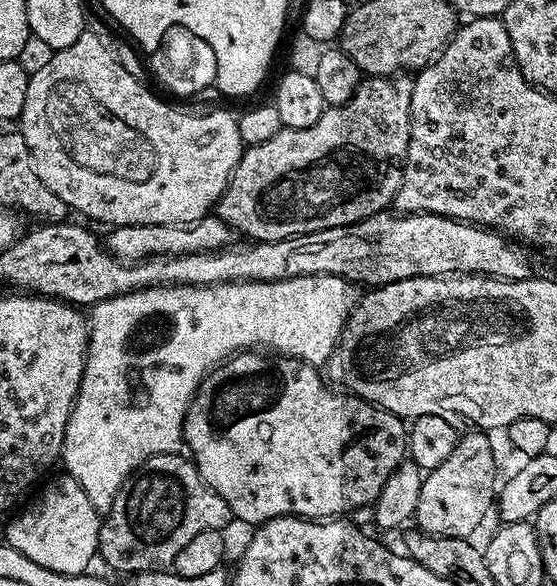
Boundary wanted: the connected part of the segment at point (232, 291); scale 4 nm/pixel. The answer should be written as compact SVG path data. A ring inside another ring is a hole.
M320 274L319 276L297 276L287 280L237 280L227 284L163 284L152 288L138 288L134 292L125 292L93 305L88 312L90 340L86 343L86 365L84 366L84 374L80 382L80 390L76 394L76 402L72 406L72 414L68 418L68 426L64 434L64 446L62 447L62 455L60 457L61 463L63 465L66 463L65 471L76 482L80 482L84 494L88 494L88 502L92 502L94 509L100 514L104 514L112 506L112 502L119 490L129 481L134 471L144 461L161 452L181 453L183 451L182 427L184 426L186 411L190 403L193 402L194 395L202 384L202 379L206 377L206 373L210 369L217 368L222 361L229 360L236 352L254 350L259 346L266 350L273 350L282 358L303 360L305 364L313 364L315 366L325 365L332 354L332 350L337 346L340 334L344 330L352 310L358 305L359 299L360 292L354 281L345 280L339 276ZM153 316L163 316L164 319L170 320L170 333L167 334L166 341L163 344L156 345L155 348L148 349L147 352L133 352L130 349L130 339L133 338L134 331L145 320L150 320Z

